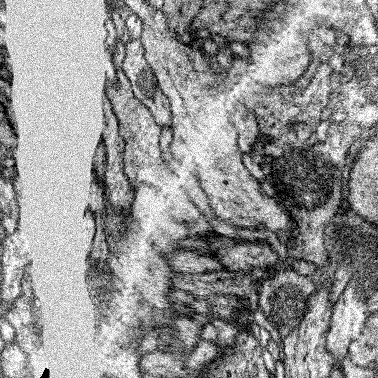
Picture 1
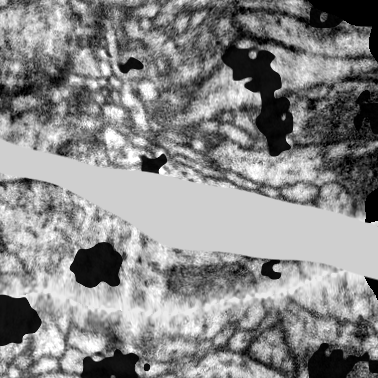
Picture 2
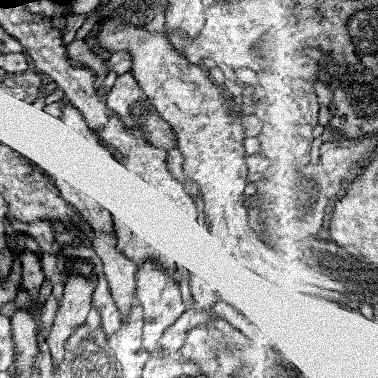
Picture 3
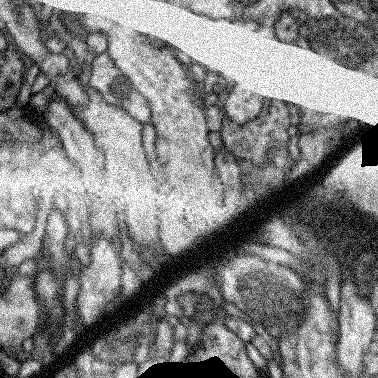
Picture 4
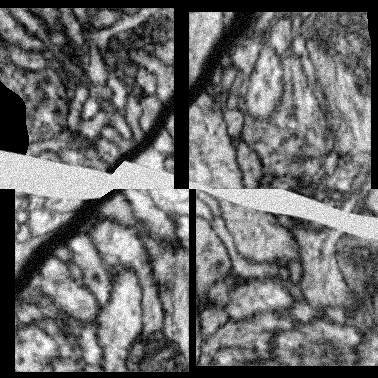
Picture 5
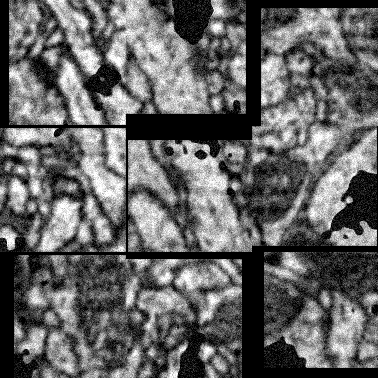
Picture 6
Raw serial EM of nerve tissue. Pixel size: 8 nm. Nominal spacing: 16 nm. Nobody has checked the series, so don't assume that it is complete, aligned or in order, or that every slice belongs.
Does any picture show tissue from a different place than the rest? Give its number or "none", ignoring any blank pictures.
2

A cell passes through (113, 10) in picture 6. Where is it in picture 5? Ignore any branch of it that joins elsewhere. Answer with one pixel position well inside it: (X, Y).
(148, 83)

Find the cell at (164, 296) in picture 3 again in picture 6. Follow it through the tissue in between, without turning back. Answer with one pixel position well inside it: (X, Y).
(163, 240)

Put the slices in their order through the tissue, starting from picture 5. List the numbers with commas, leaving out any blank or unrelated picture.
5, 1, 4, 6, 3

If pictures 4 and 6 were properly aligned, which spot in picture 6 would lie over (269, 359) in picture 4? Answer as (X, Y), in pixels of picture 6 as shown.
(224, 372)

